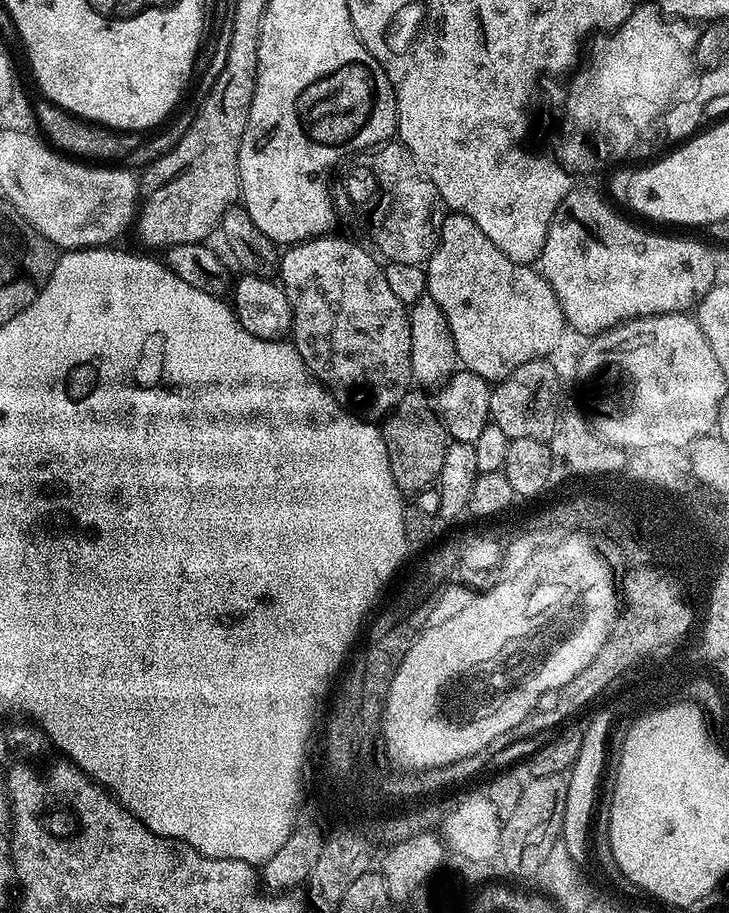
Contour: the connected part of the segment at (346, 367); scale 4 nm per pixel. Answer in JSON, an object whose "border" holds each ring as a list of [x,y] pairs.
{"border":[[[336,235],[315,236],[312,240],[302,240],[283,249],[278,280],[292,307],[290,340],[296,345],[298,354],[302,354],[302,362],[306,362],[313,376],[347,412],[361,420],[380,422],[398,406],[413,383],[409,309],[394,298],[381,261],[371,251],[368,253],[363,243],[355,244]]]}

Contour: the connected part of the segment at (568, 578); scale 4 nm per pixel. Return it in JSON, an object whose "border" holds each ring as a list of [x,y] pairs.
{"border":[[[566,538],[558,546],[540,548],[538,554],[527,557],[520,571],[508,584],[500,584],[496,592],[491,592],[484,601],[475,600],[472,608],[464,609],[461,616],[448,619],[448,624],[433,626],[432,632],[419,640],[416,648],[410,650],[408,661],[400,667],[399,674],[394,676],[392,683],[392,708],[386,722],[386,734],[390,737],[393,750],[399,754],[400,760],[408,760],[405,769],[421,770],[430,767],[444,767],[460,758],[467,758],[470,754],[477,754],[493,738],[513,729],[518,722],[537,710],[540,699],[549,692],[555,694],[564,683],[574,677],[580,667],[590,659],[592,651],[600,647],[603,628],[611,621],[612,612],[620,611],[620,595],[612,592],[612,583],[608,576],[608,568],[598,562],[596,556],[590,554],[590,545],[583,544],[578,538]]]}

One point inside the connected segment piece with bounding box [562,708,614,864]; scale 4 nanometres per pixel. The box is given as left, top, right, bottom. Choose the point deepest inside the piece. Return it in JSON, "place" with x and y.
{"place":[584,777]}

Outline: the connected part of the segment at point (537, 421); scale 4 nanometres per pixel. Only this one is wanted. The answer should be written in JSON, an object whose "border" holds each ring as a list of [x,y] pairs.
{"border":[[[548,358],[531,360],[518,370],[514,370],[504,380],[492,388],[490,394],[491,423],[502,430],[509,440],[514,438],[538,438],[542,441],[549,439],[549,433],[554,430],[555,416],[558,405],[553,398],[562,391],[562,381],[556,376],[554,366]]]}

